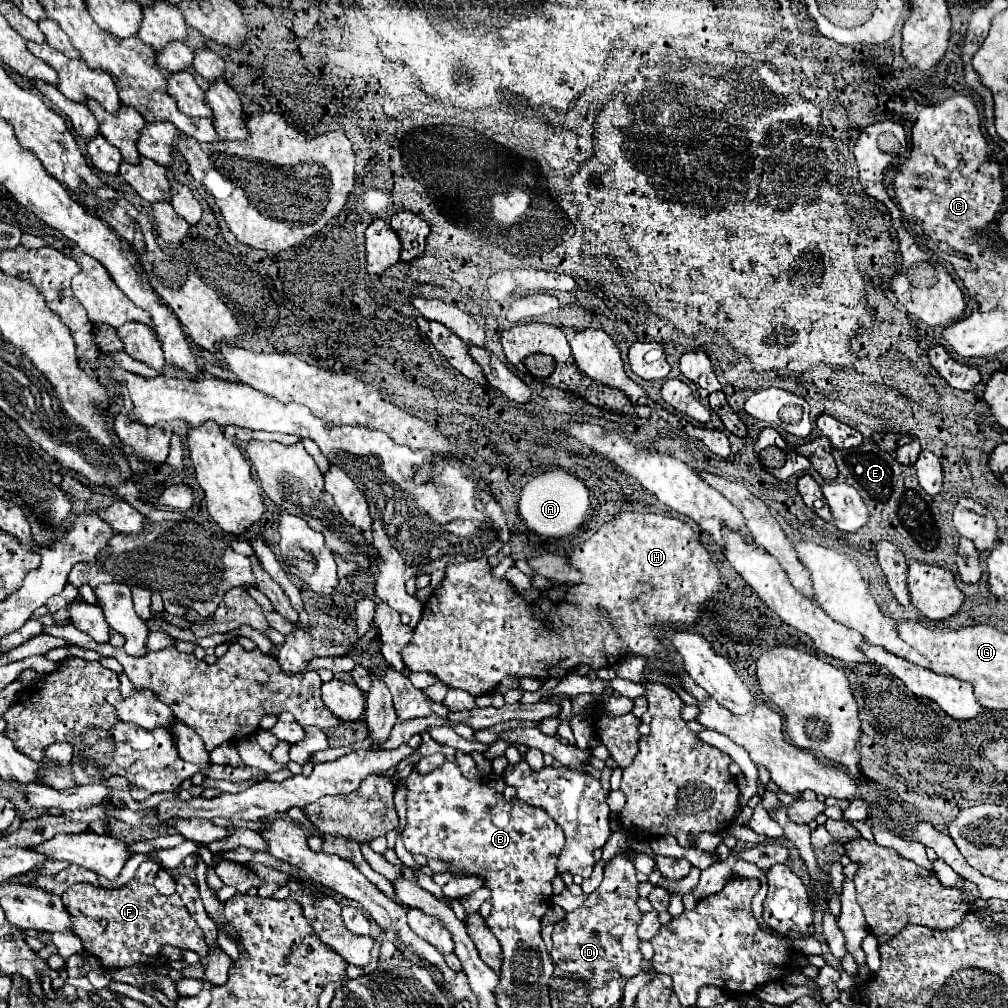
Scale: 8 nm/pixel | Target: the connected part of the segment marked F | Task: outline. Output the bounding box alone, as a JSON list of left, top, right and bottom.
[60,880,208,970]

